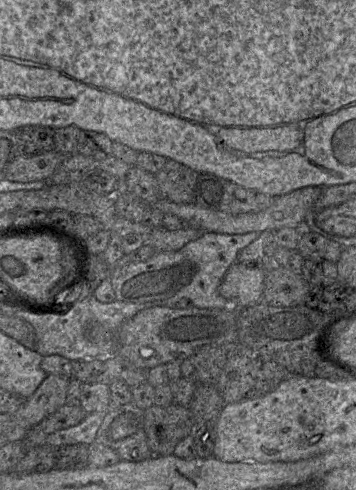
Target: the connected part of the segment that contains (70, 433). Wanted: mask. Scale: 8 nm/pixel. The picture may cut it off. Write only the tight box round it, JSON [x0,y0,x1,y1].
[46,412,105,447]

